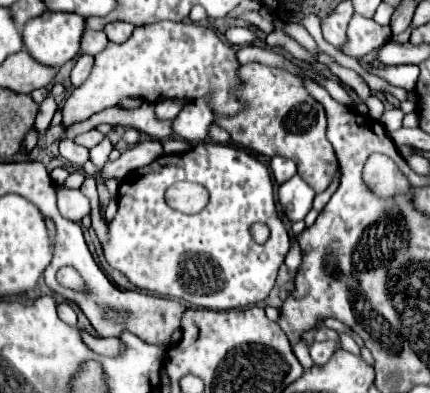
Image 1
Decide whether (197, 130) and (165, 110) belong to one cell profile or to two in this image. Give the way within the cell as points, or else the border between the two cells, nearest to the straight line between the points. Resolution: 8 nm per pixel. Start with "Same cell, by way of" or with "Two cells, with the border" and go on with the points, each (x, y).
Two cells, with the border (171, 120), (182, 111), (182, 107), (188, 102)

